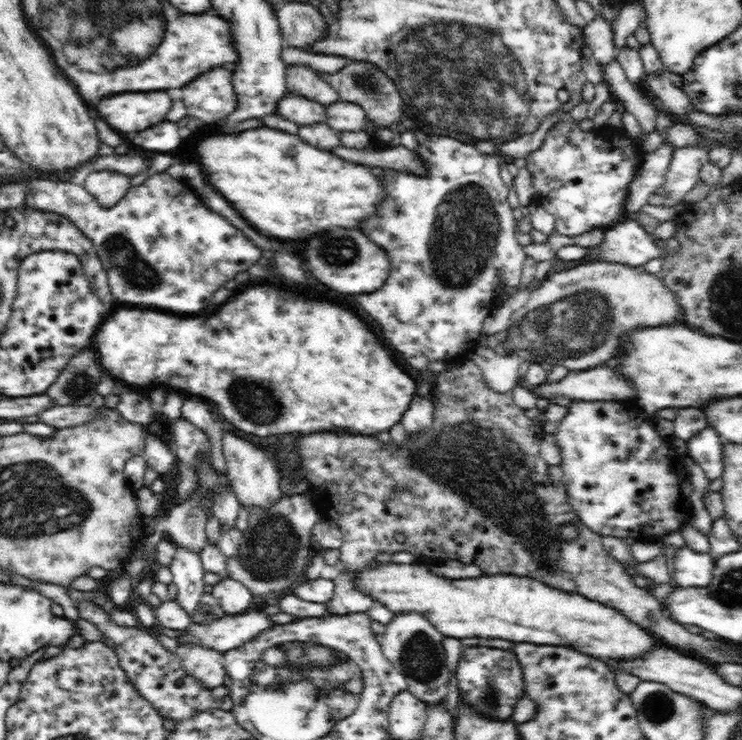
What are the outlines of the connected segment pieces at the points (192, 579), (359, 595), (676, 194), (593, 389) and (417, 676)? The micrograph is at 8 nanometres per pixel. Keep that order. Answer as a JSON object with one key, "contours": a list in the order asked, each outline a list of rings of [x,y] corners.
{"contours":[[[[175,545],[176,552],[169,569],[177,588],[177,601],[190,615],[196,610],[204,594],[204,574],[201,555],[192,548]]],[[[340,567],[340,572],[333,581],[335,584],[333,597],[326,603],[328,614],[366,612],[377,605],[376,599],[372,599],[368,592],[360,591],[352,571],[345,567]]],[[[688,145],[674,148],[663,185],[666,195],[664,207],[674,207],[684,203],[684,198],[700,179],[700,167],[708,161],[708,147]]],[[[598,366],[594,370],[569,371],[557,382],[543,382],[533,386],[533,392],[542,398],[564,396],[571,400],[624,400],[634,401],[634,386],[618,370]]],[[[414,611],[394,615],[386,624],[383,635],[378,638],[382,653],[396,672],[405,676],[407,691],[426,704],[441,703],[448,692],[449,670],[442,645],[444,638],[445,636],[428,621],[426,615]]]]}

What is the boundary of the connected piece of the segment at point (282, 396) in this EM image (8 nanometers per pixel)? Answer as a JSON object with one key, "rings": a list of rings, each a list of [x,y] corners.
{"rings":[[[254,284],[236,294],[232,300],[222,304],[214,314],[210,316],[198,316],[198,318],[176,318],[160,312],[150,312],[150,310],[120,310],[112,314],[108,321],[99,329],[94,336],[91,346],[96,351],[98,361],[105,372],[110,372],[112,378],[120,378],[122,382],[134,386],[134,388],[148,388],[156,384],[164,384],[176,390],[182,390],[184,394],[200,396],[206,400],[212,400],[218,406],[218,412],[224,416],[225,425],[236,430],[240,434],[254,436],[286,436],[286,432],[292,436],[292,432],[324,432],[324,428],[336,428],[336,424],[344,424],[346,432],[362,433],[362,435],[374,435],[382,431],[388,431],[394,424],[401,422],[402,413],[408,408],[410,401],[415,395],[414,380],[402,372],[400,366],[390,358],[390,352],[382,348],[378,338],[366,328],[366,324],[350,310],[344,306],[330,302],[324,296],[312,296],[306,292],[294,292],[288,288],[278,288],[270,284]]]}

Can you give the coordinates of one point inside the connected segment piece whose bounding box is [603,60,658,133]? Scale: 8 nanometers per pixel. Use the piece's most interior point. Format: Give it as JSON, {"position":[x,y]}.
{"position":[634,101]}

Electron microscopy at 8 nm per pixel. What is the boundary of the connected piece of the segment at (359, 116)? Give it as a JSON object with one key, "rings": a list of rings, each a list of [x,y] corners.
{"rings":[[[336,101],[334,104],[325,106],[326,122],[338,133],[342,131],[366,131],[366,120],[364,120],[364,110],[359,104]]]}

